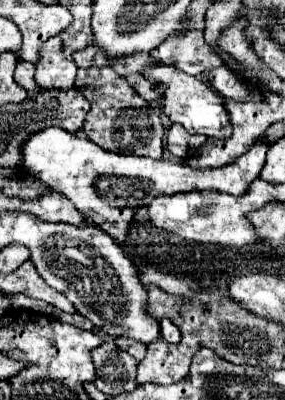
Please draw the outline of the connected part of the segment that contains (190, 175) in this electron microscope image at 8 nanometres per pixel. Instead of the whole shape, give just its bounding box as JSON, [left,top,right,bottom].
[22,127,268,243]

